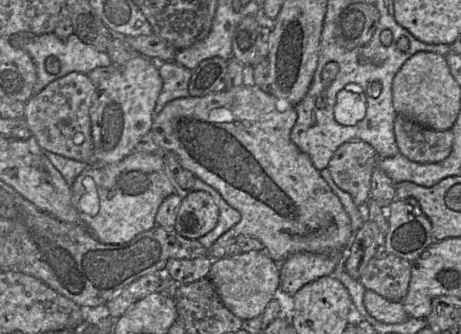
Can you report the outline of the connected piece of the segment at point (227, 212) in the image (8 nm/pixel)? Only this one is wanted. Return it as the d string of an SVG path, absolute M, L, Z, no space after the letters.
M198 179L192 186L193 190L206 191L209 193L219 209L219 219L216 227L208 234L198 239L199 243L209 249L215 241L224 233L234 227L241 219L240 213L232 208L213 187L207 185L202 180Z

